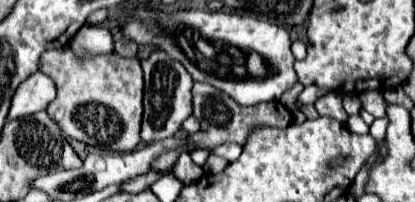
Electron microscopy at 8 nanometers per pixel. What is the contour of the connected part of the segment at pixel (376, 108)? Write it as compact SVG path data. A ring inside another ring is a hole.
M362 91L360 95L360 101L362 101L362 107L372 113L372 115L384 115L386 117L386 103L384 103L384 97L382 97L382 91Z

